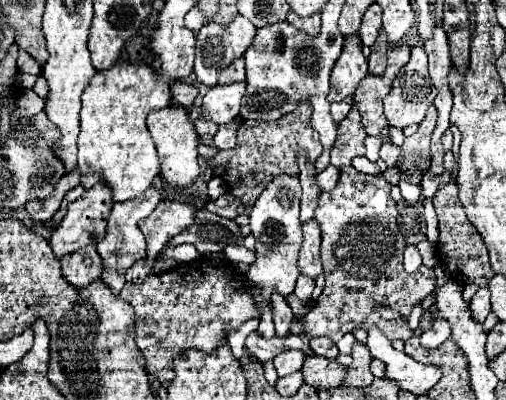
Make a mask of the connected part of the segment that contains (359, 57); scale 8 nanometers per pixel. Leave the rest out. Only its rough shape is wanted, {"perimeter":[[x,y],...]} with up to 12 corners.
{"perimeter":[[358,36],[344,40],[332,68],[328,102],[350,98],[368,74]]}

